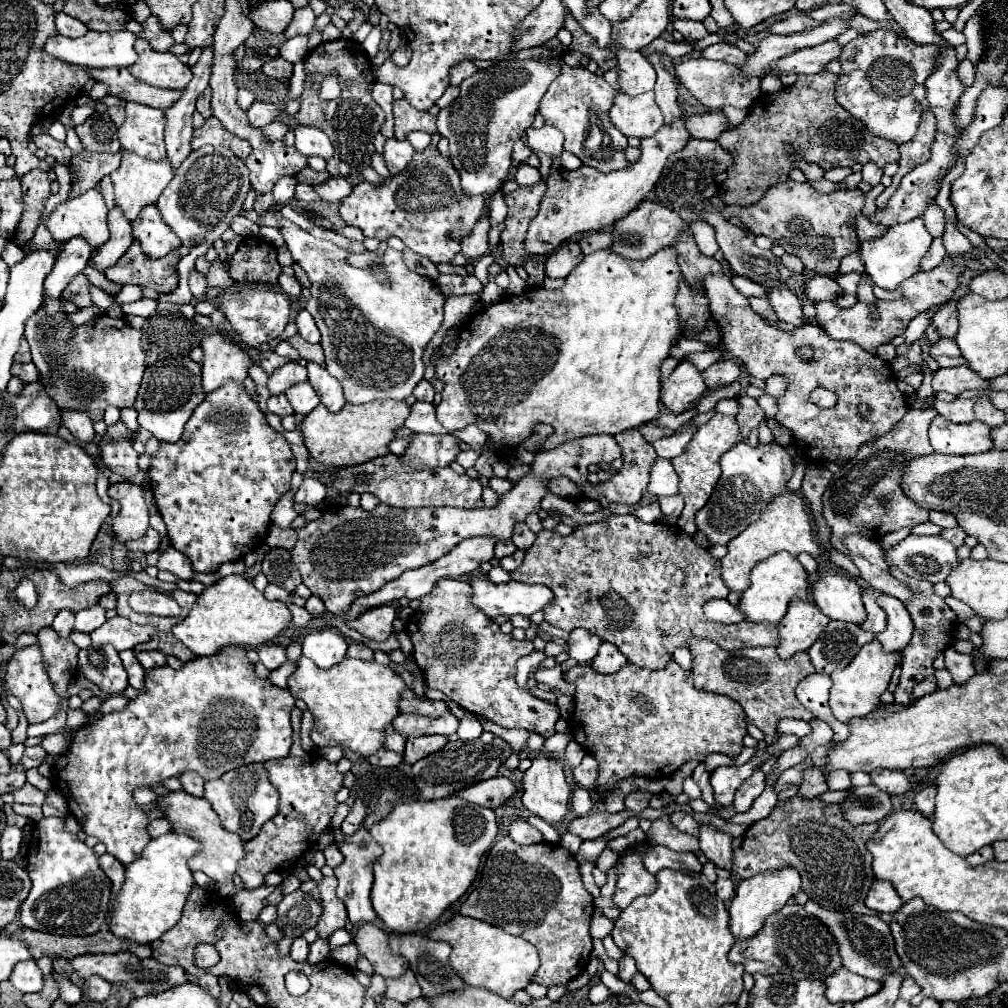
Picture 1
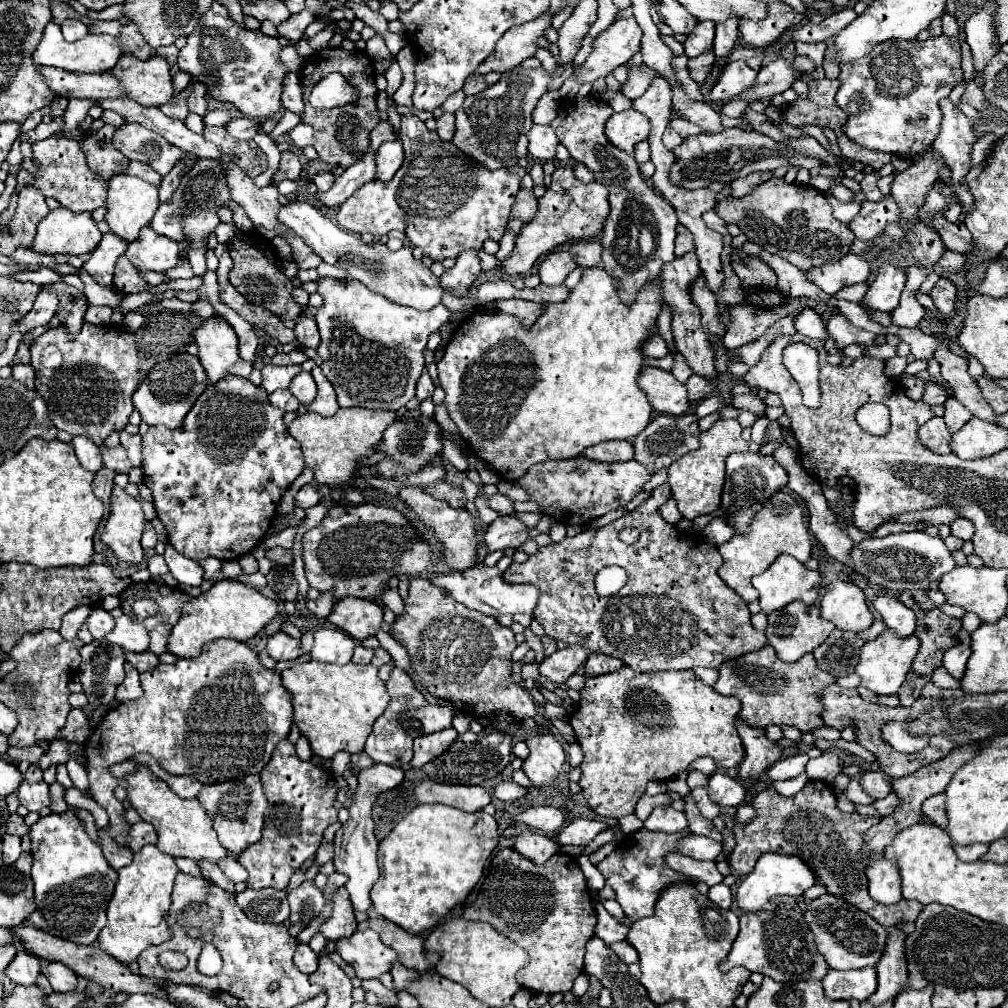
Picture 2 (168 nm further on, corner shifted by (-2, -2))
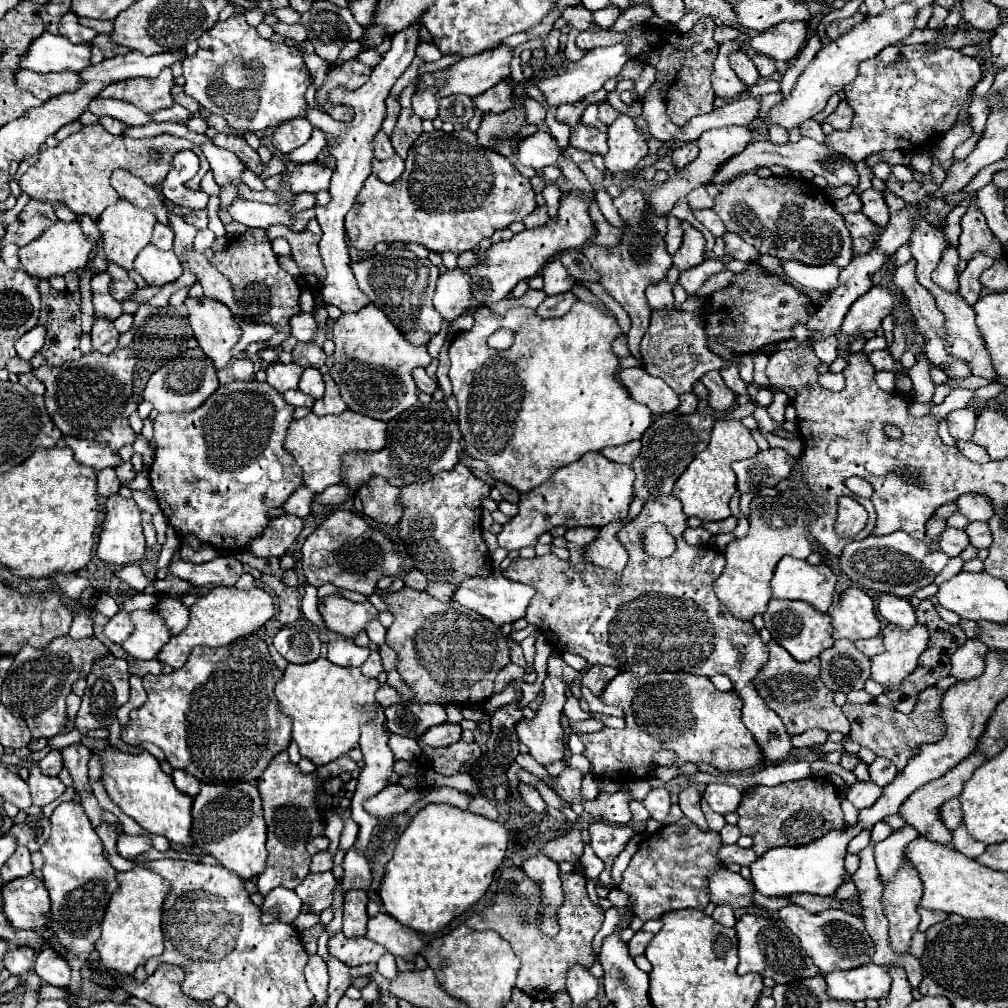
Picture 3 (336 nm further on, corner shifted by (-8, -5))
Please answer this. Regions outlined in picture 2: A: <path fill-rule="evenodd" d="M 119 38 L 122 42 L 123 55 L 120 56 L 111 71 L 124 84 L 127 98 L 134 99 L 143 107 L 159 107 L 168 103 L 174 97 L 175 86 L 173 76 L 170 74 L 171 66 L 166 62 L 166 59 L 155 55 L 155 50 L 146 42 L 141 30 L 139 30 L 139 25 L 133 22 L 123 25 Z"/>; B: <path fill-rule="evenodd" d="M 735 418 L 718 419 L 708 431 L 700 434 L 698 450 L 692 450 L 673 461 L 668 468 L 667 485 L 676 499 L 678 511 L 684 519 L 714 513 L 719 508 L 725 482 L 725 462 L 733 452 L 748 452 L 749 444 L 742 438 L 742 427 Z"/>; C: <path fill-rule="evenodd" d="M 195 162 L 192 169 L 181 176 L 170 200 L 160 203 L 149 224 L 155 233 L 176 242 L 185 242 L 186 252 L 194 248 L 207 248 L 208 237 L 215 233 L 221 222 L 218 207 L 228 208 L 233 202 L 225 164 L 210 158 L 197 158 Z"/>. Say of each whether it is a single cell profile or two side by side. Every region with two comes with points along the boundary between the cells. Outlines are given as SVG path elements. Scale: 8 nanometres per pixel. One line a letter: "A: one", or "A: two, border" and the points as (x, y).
A: two, border (123, 53), (130, 52), (143, 59), (154, 54)
B: one
C: one

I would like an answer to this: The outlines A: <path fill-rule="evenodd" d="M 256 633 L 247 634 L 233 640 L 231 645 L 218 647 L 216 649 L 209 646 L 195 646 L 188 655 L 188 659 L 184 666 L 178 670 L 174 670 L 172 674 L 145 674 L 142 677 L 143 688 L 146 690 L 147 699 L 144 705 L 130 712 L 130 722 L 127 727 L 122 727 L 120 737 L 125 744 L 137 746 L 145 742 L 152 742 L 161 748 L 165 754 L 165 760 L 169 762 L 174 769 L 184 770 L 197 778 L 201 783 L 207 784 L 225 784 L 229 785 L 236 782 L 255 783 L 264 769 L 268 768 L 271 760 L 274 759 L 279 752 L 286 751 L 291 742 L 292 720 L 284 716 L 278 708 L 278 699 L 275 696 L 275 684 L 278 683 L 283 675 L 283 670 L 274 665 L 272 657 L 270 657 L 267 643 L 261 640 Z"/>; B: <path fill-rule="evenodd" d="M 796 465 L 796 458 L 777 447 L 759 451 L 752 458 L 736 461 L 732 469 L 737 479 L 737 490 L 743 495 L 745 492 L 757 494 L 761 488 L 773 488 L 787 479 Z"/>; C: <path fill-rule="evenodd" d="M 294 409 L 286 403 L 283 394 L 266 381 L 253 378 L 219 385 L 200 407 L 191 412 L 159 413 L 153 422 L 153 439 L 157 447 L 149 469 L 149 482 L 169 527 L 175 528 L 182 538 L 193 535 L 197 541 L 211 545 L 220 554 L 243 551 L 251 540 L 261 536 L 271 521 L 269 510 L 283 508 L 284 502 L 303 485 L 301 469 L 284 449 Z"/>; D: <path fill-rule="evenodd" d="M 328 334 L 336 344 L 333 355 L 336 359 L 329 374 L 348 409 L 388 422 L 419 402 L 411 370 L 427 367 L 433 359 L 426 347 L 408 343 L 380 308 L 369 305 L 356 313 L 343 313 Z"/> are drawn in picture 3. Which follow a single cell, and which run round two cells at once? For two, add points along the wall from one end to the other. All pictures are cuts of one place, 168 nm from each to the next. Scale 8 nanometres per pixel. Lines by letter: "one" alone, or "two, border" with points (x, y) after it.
A: one
B: one
C: one
D: one

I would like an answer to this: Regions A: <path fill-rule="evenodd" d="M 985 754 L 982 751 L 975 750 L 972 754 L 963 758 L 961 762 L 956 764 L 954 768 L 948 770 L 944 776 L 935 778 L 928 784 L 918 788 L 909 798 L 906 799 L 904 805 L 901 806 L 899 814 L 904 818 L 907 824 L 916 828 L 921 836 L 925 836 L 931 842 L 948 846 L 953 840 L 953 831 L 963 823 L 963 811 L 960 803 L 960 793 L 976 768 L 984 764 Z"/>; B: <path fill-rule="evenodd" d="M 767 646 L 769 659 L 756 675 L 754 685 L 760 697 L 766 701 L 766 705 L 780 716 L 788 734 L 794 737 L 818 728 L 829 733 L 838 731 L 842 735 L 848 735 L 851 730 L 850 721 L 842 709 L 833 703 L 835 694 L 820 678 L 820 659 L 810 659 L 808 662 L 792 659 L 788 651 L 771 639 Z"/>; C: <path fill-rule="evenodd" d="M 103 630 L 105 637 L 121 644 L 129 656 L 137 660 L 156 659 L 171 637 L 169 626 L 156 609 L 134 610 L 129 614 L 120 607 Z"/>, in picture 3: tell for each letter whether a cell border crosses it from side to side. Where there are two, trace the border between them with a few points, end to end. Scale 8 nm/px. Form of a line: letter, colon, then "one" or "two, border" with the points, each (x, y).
A: two, border (958, 797), (953, 796), (947, 799), (938, 808), (940, 820), (952, 831)
B: one
C: two, border (130, 614), (133, 629), (122, 644)

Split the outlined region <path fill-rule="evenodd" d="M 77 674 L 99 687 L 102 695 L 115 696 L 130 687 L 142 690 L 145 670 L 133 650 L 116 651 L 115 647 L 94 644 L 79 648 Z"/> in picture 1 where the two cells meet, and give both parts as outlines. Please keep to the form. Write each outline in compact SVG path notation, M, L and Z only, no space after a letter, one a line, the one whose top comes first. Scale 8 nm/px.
M109 645L79 648L77 674L92 681L104 696L120 695L129 685L119 652Z
M133 650L119 652L124 670L127 671L128 683L134 689L142 690L144 687L145 670L135 657Z

